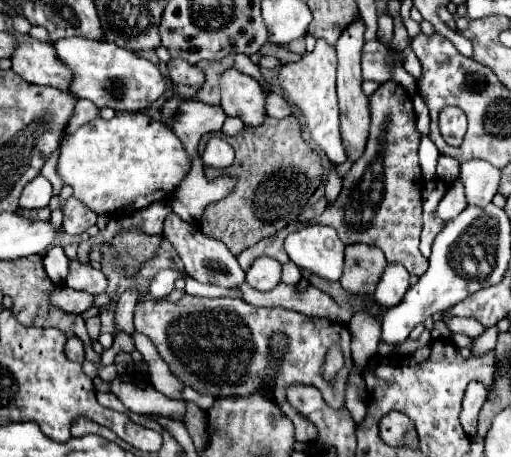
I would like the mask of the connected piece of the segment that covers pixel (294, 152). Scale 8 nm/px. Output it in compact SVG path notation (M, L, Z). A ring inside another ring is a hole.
M267 116L263 124L255 128L247 126L237 136L225 136L223 132L217 136L235 148L235 162L223 170L205 166L205 178L215 180L219 176L231 176L237 184L223 200L205 208L197 226L205 236L221 240L239 256L245 248L299 218L303 206L323 180L323 166L319 154L301 138L301 124L295 116L281 120Z

